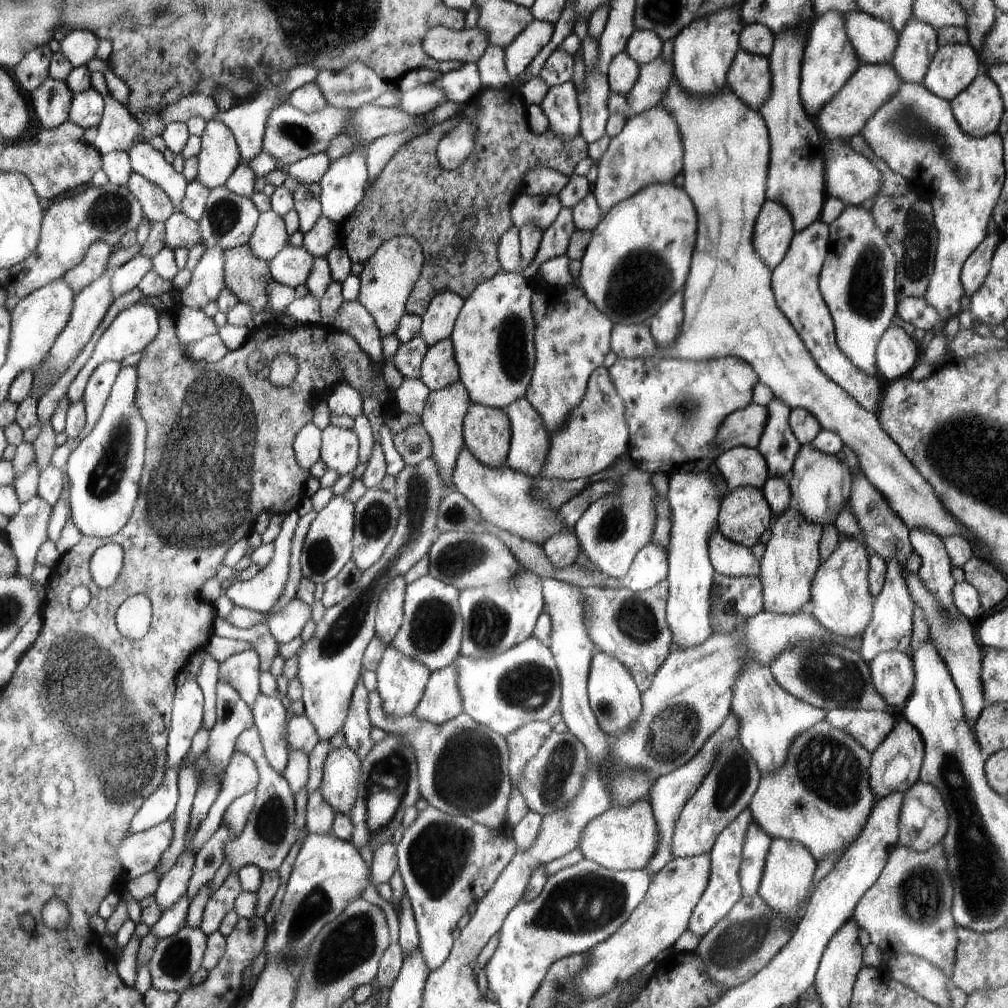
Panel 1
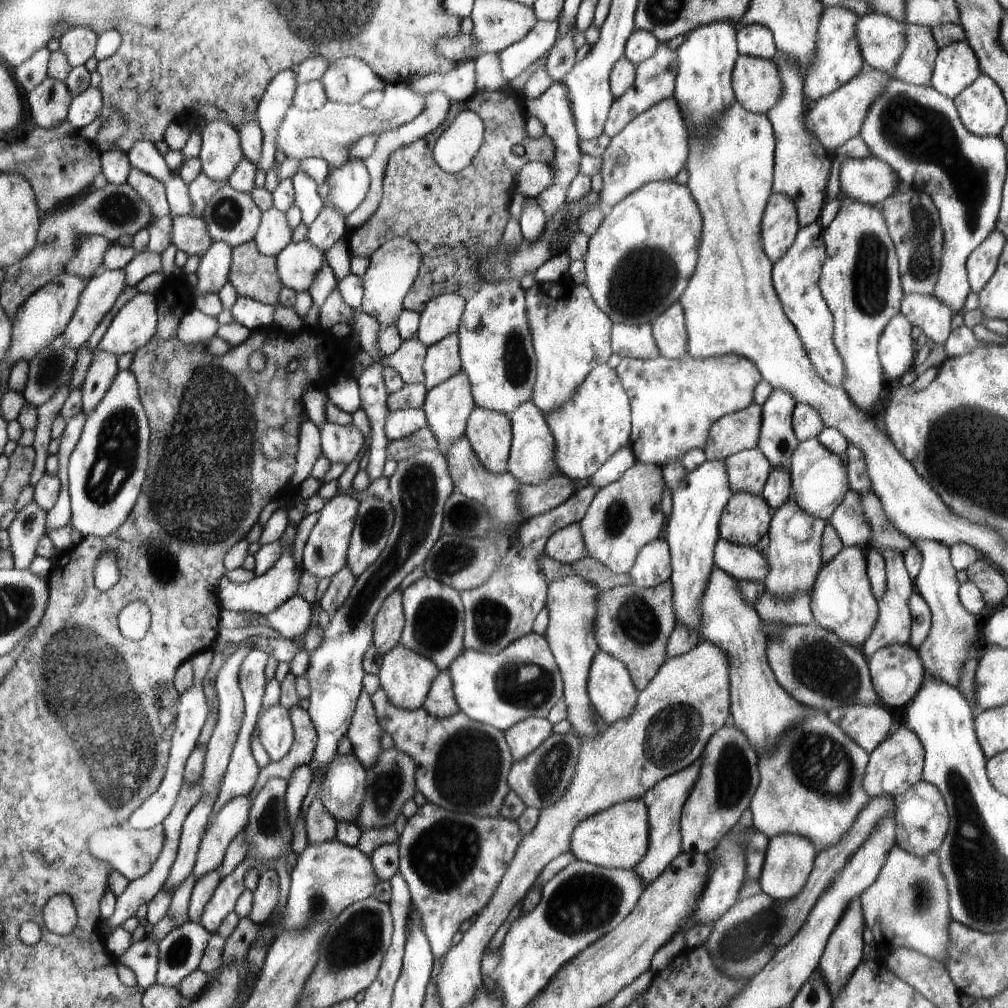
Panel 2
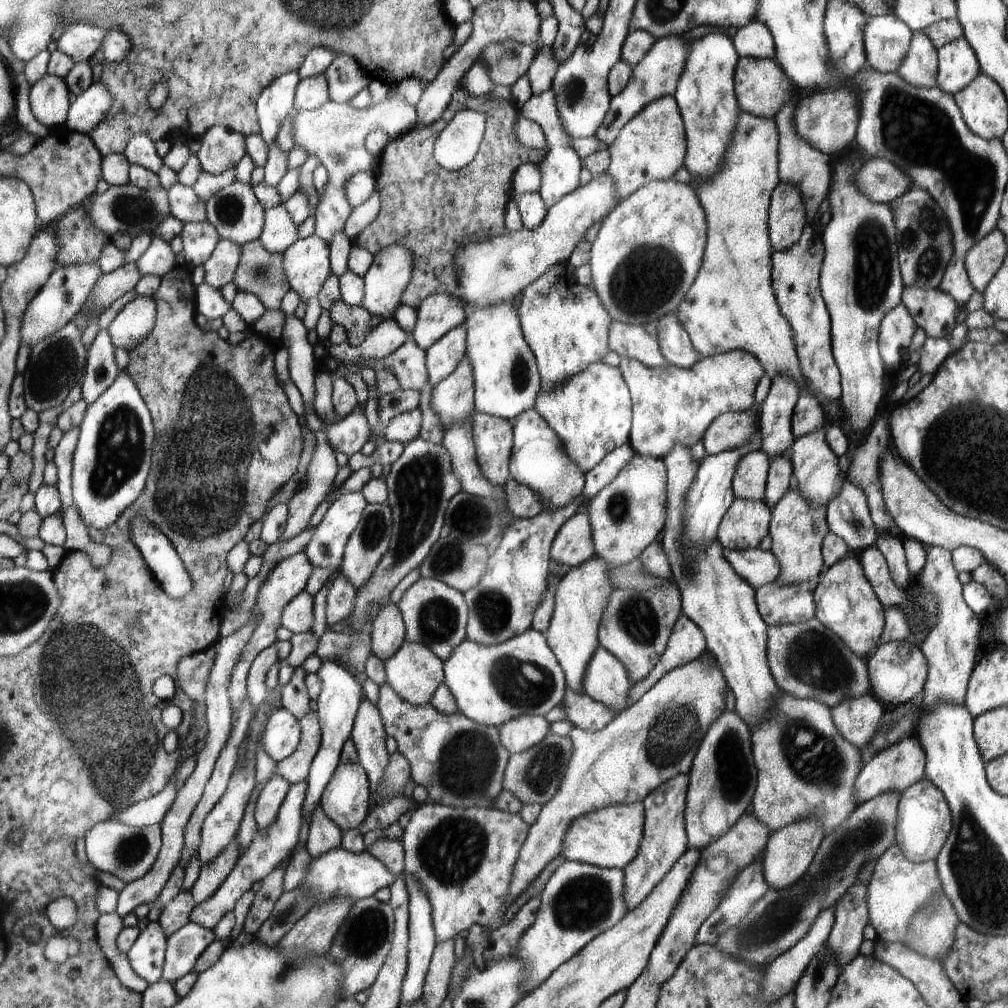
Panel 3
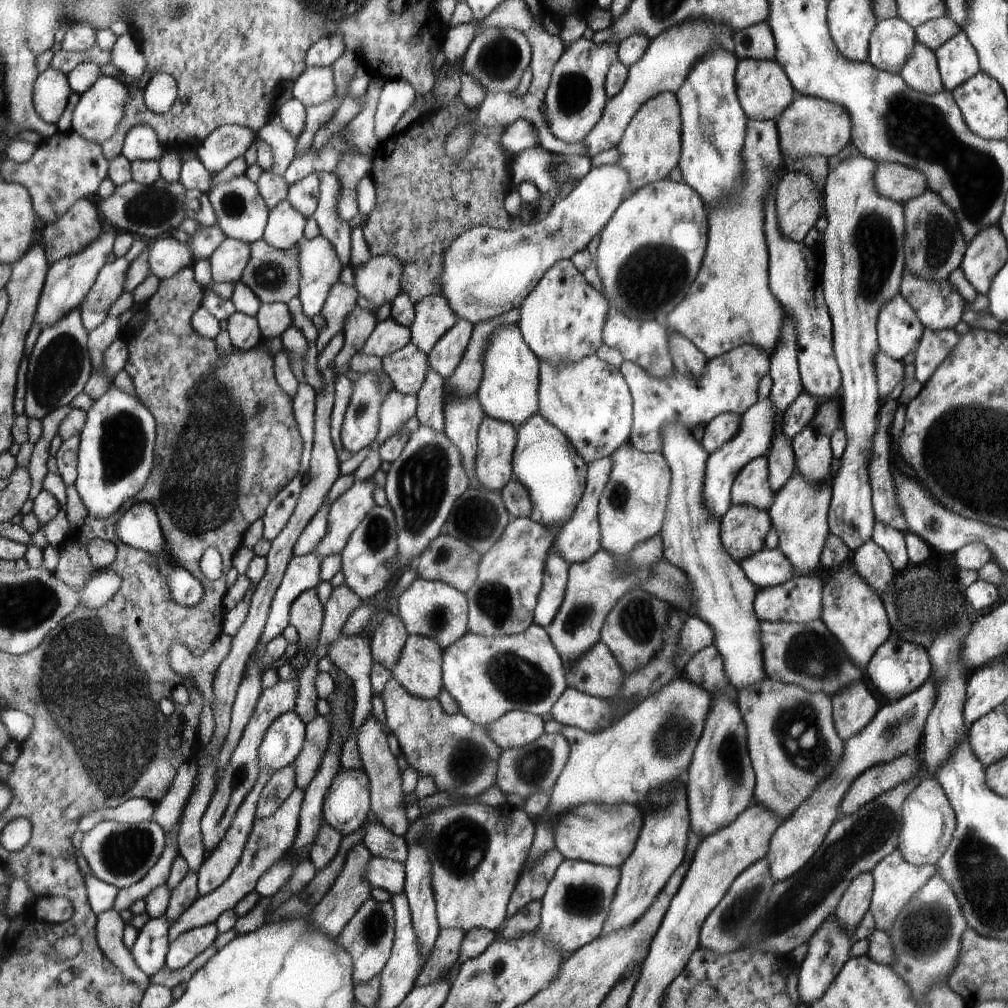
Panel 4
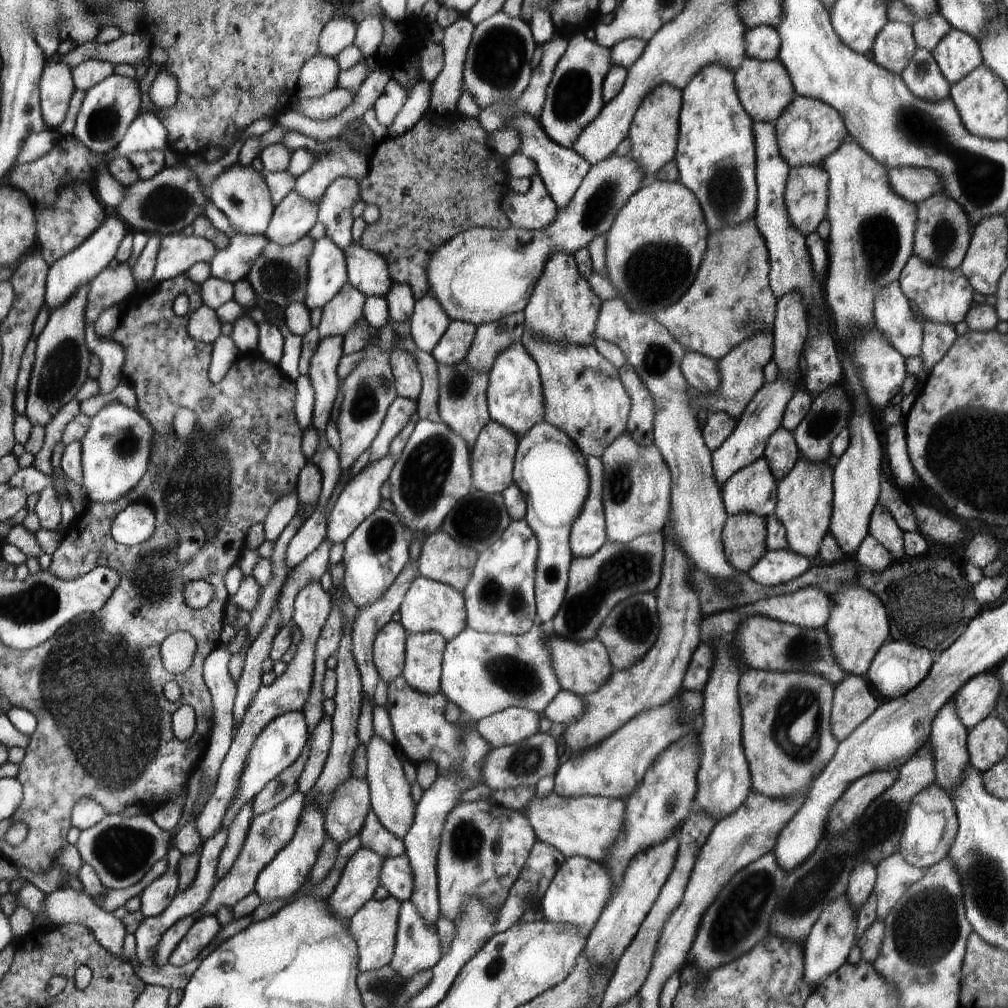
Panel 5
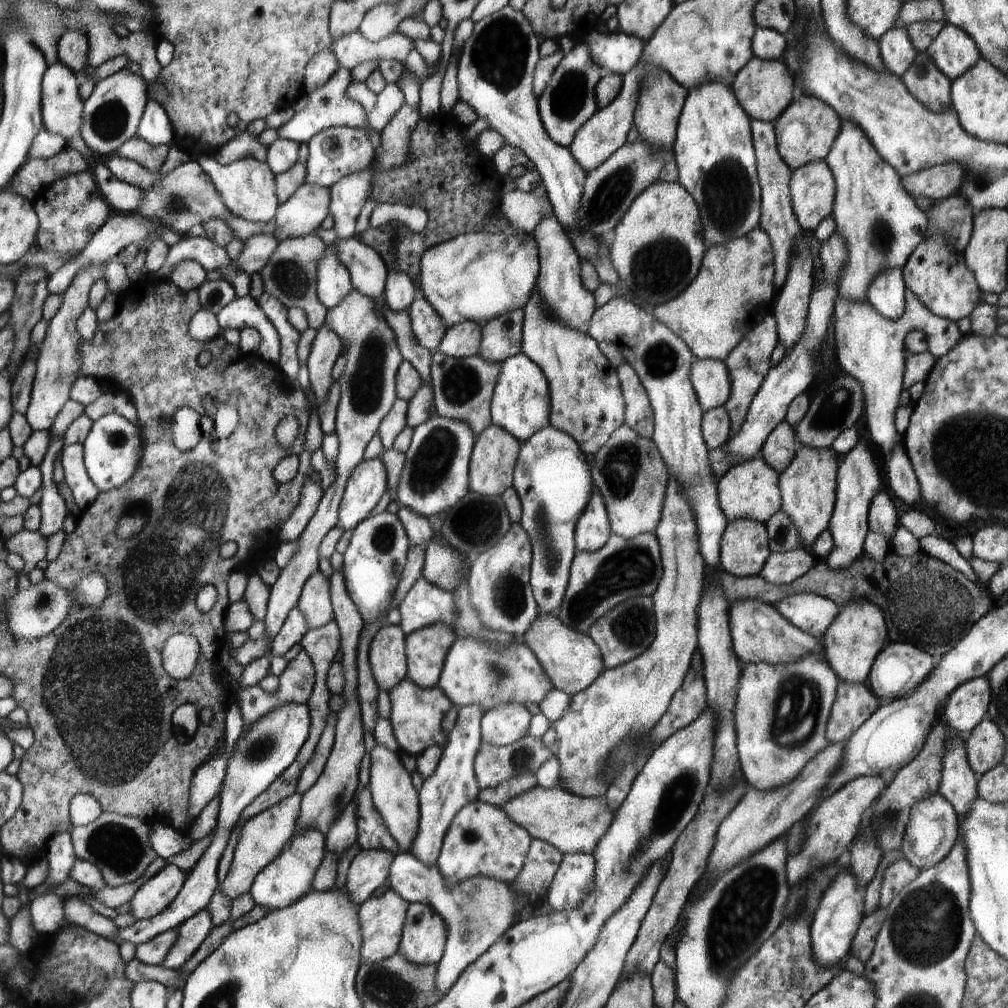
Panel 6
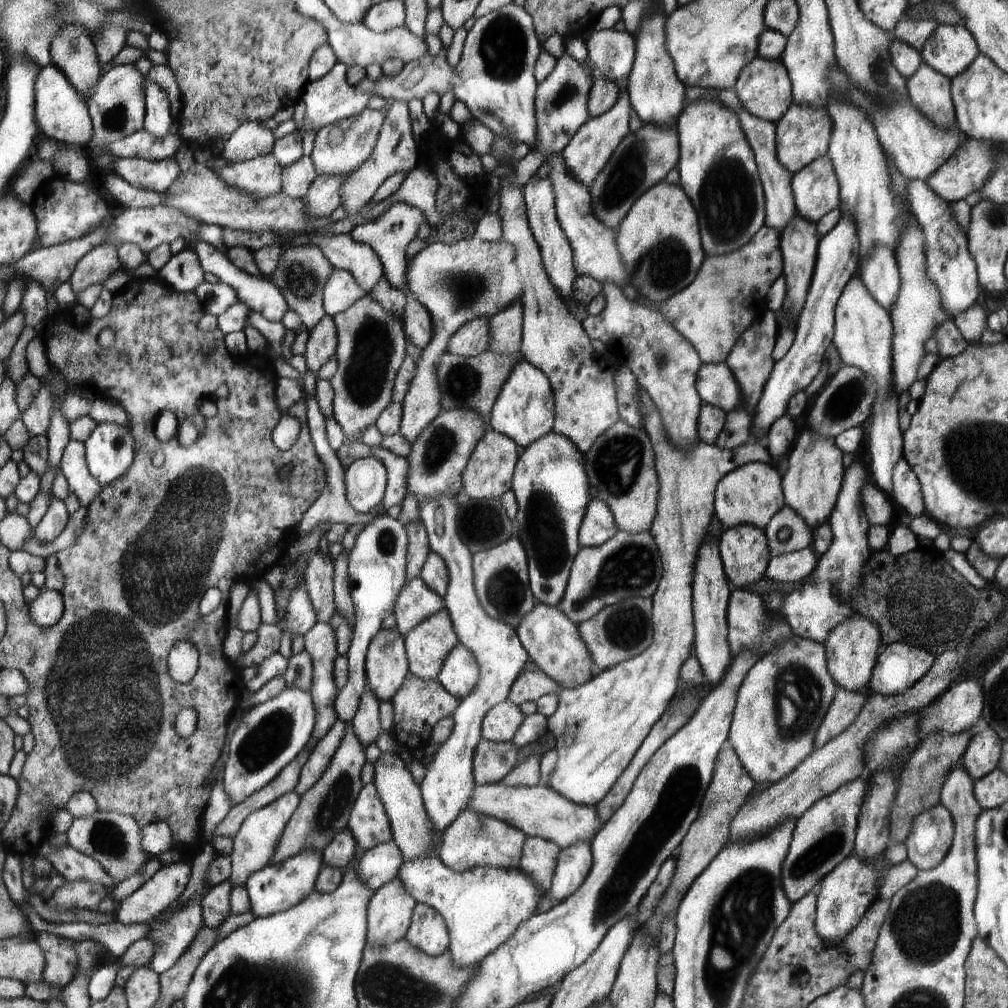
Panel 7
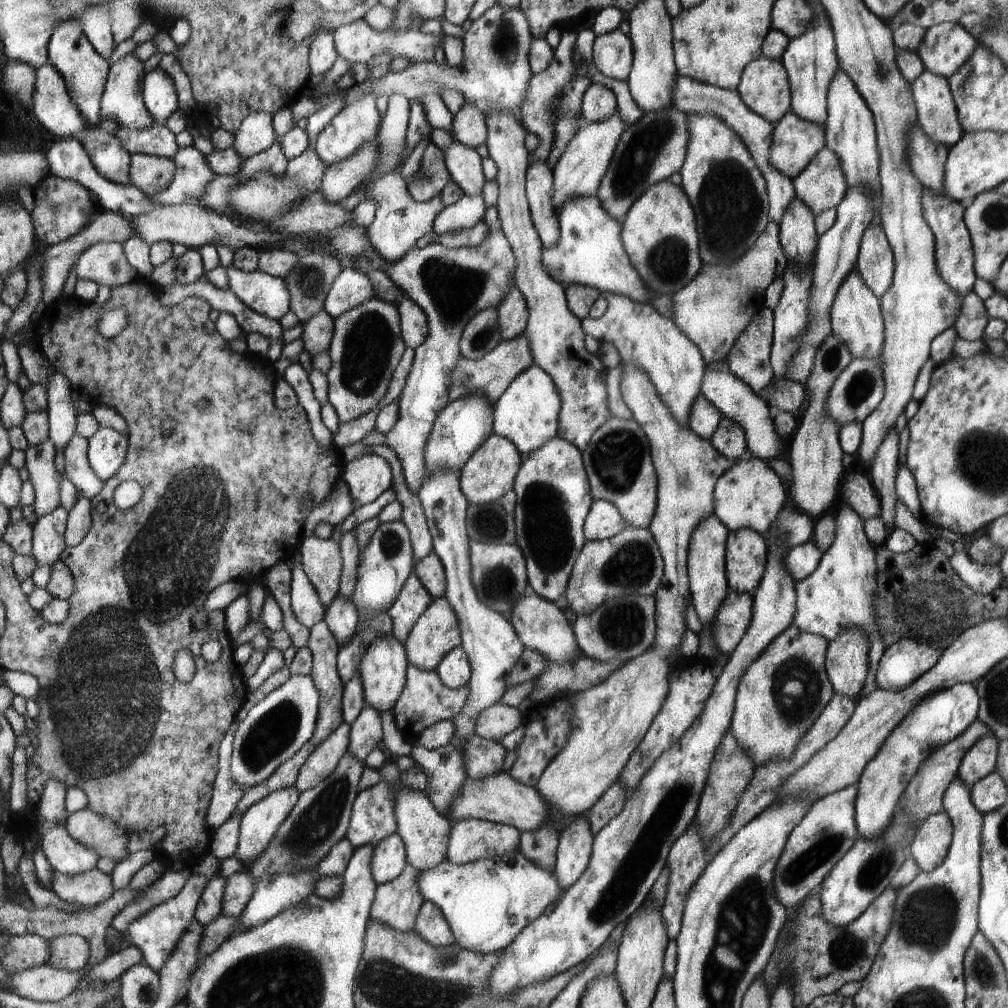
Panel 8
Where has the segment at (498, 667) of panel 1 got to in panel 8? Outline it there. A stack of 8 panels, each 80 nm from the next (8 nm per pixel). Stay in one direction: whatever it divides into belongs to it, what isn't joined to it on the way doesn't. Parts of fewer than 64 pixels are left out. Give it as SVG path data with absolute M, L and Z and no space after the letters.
M460 646L452 649L435 670L443 683L451 689L462 689L470 684L472 667L467 652Z

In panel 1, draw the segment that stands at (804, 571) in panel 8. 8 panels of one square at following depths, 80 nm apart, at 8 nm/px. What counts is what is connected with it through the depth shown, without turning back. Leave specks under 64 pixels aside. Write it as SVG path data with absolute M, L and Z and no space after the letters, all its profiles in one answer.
M718 529L708 542L708 554L718 574L730 577L760 577L758 558L747 547L724 538Z

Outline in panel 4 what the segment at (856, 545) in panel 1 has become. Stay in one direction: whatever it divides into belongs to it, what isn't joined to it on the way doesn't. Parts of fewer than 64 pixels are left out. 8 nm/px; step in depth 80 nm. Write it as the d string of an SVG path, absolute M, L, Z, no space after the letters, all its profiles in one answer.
M848 566L838 567L827 578L823 582L823 614L820 614L820 619L847 648L848 655L856 666L865 672L871 659L894 634L891 631L890 620L887 618L886 606L878 592Z

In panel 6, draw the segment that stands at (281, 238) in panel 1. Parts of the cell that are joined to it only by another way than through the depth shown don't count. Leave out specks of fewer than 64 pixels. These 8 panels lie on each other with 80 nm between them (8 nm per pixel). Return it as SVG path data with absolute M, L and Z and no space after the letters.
M304 183L286 202L279 204L278 214L275 215L275 222L272 222L272 226L276 223L277 229L284 236L298 236L303 237L308 235L314 228L321 226L322 221L328 214L331 214L329 211L329 206L331 203L331 190L330 187L325 187L324 185L319 185L316 183Z

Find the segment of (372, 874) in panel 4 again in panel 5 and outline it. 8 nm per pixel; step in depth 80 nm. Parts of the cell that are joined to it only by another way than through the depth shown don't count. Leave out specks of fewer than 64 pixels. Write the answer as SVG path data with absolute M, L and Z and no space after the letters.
M406 853L396 858L384 858L379 874L378 880L390 896L399 901L410 901L412 888L414 888L414 876L412 876L411 862L408 862Z

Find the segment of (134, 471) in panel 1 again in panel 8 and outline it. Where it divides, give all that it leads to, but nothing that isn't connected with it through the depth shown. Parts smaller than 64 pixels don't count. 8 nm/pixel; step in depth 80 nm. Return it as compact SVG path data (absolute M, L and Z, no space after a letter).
M102 427L91 442L89 457L96 474L107 483L127 464L131 440L112 427Z

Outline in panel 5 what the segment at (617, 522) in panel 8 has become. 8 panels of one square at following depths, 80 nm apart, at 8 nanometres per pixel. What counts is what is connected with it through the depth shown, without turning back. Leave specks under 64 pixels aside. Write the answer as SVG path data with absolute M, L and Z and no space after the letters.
M588 457L587 469L590 471L590 493L582 513L572 526L571 538L568 538L574 559L594 556L607 543L603 506L604 464L601 458Z

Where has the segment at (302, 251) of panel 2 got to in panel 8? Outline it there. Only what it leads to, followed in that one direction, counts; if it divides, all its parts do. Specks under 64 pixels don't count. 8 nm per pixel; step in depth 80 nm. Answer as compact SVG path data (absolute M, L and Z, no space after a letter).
M344 266L339 276L335 278L330 293L327 294L323 309L332 318L336 318L374 298L375 287L367 275L356 268Z

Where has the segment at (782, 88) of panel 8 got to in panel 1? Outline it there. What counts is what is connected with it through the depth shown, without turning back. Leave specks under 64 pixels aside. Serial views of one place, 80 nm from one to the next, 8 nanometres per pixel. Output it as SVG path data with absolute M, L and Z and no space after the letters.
M740 48L727 76L728 87L748 107L758 111L772 94L770 69L766 57Z

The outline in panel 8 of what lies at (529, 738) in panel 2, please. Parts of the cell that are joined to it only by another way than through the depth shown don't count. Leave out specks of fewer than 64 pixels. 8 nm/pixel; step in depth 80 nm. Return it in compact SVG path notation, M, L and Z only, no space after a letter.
M499 702L478 714L475 735L480 738L497 741L514 732L524 722L522 712L517 708Z

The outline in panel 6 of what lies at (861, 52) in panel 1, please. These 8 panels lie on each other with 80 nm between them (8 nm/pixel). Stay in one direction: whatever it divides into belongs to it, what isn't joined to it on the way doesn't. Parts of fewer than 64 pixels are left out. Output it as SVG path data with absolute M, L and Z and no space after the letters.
M896 24L881 35L878 42L879 54L883 58L886 68L892 75L901 78L913 64L918 53L904 24Z

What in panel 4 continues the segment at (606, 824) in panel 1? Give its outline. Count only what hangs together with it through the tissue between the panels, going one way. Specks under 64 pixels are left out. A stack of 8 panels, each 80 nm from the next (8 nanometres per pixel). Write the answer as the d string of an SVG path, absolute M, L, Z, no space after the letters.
M587 802L584 806L576 806L570 814L562 814L558 818L558 822L556 822L556 850L566 860L590 862L596 865L619 868L635 852L635 846L638 844L639 835L643 830L643 822L643 810L639 805L606 805Z

